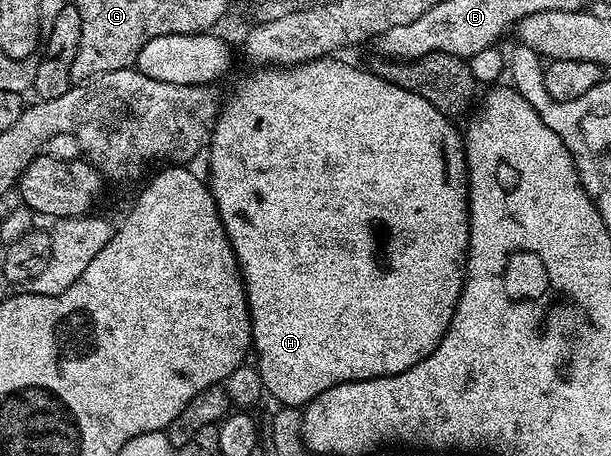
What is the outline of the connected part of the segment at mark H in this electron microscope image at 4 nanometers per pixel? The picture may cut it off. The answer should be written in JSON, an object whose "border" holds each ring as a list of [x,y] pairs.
{"border":[[[326,56],[315,58],[310,62],[299,62],[292,66],[275,66],[272,68],[254,69],[254,74],[249,74],[233,90],[233,95],[224,103],[220,103],[215,115],[215,121],[211,126],[211,133],[207,143],[207,155],[209,154],[209,178],[207,185],[213,194],[213,199],[217,205],[217,211],[221,217],[223,228],[229,237],[229,243],[233,249],[233,254],[237,258],[237,263],[241,269],[241,278],[245,281],[245,295],[249,305],[249,319],[253,329],[252,353],[257,354],[255,365],[261,374],[261,382],[265,385],[265,394],[273,397],[277,404],[296,404],[304,408],[315,396],[327,392],[327,388],[335,388],[344,382],[362,382],[368,378],[382,378],[391,376],[399,372],[405,372],[419,360],[431,356],[443,340],[447,328],[451,324],[451,316],[457,307],[457,301],[461,295],[461,285],[465,279],[465,256],[469,253],[469,173],[465,167],[465,148],[462,135],[456,130],[454,123],[445,117],[439,108],[435,108],[423,96],[411,92],[407,88],[397,86],[381,77],[380,73],[369,70],[356,70],[349,62],[340,62],[340,57]]]}

